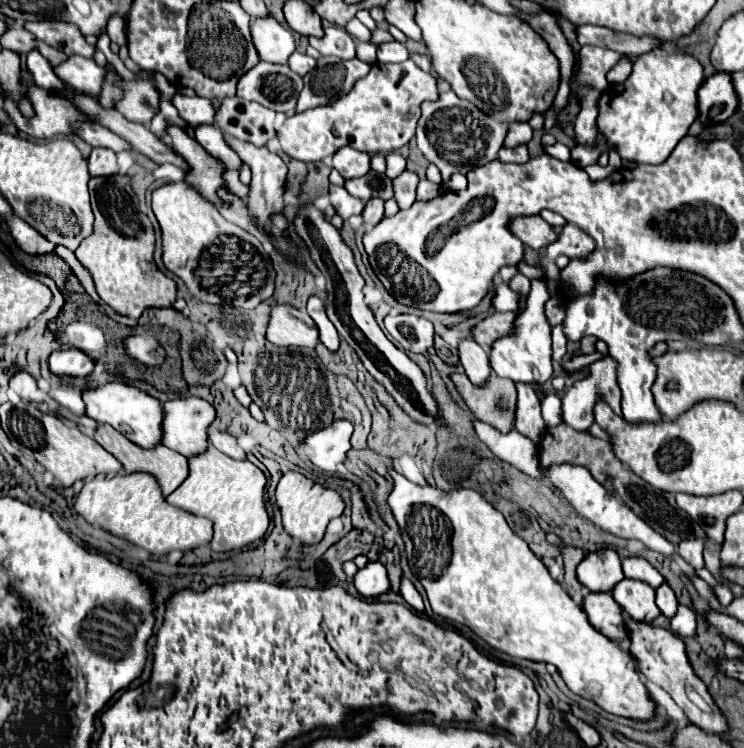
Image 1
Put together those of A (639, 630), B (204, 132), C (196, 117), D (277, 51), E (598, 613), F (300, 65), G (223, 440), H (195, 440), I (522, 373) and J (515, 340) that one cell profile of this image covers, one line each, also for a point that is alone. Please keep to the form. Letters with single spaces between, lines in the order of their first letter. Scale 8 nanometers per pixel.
A
B
C
D
E
F
G
H
I J

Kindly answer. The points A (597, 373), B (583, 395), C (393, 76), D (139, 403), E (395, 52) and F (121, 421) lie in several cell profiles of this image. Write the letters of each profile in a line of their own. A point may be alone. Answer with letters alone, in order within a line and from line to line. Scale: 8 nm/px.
A B
C
D F
E

